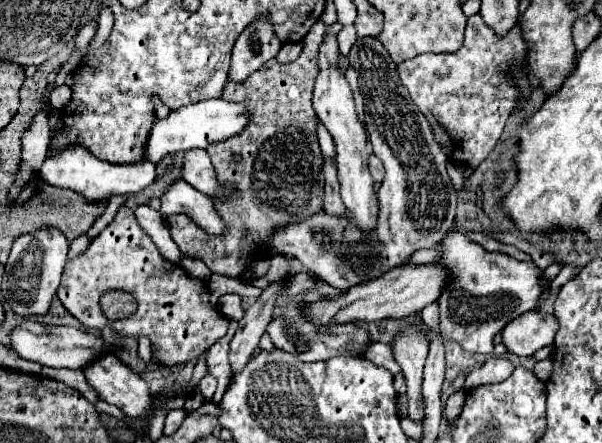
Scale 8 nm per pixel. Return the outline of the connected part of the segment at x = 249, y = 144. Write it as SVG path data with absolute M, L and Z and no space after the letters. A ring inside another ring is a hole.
M320 19L311 27L310 31L303 39L304 49L300 57L288 65L280 65L276 59L270 59L262 69L258 69L252 77L248 77L246 83L238 85L234 81L228 81L224 87L224 99L236 101L242 105L248 105L250 111L250 125L238 135L232 137L224 143L214 143L206 151L212 159L212 165L216 169L216 175L220 183L232 183L236 187L236 195L232 199L214 201L216 209L220 211L222 219L228 225L228 231L224 235L208 235L204 233L188 215L168 215L166 223L170 229L170 235L178 249L184 255L202 259L212 273L226 275L226 277L236 277L244 275L248 269L252 257L252 247L254 249L268 249L268 237L278 225L286 223L296 223L302 221L314 213L322 211L322 197L324 197L324 177L322 177L322 153L318 147L318 137L316 137L316 113L312 107L312 89L314 89L314 79L318 73L318 45L326 31L326 25ZM234 153L242 155L242 161L236 163L232 157Z

